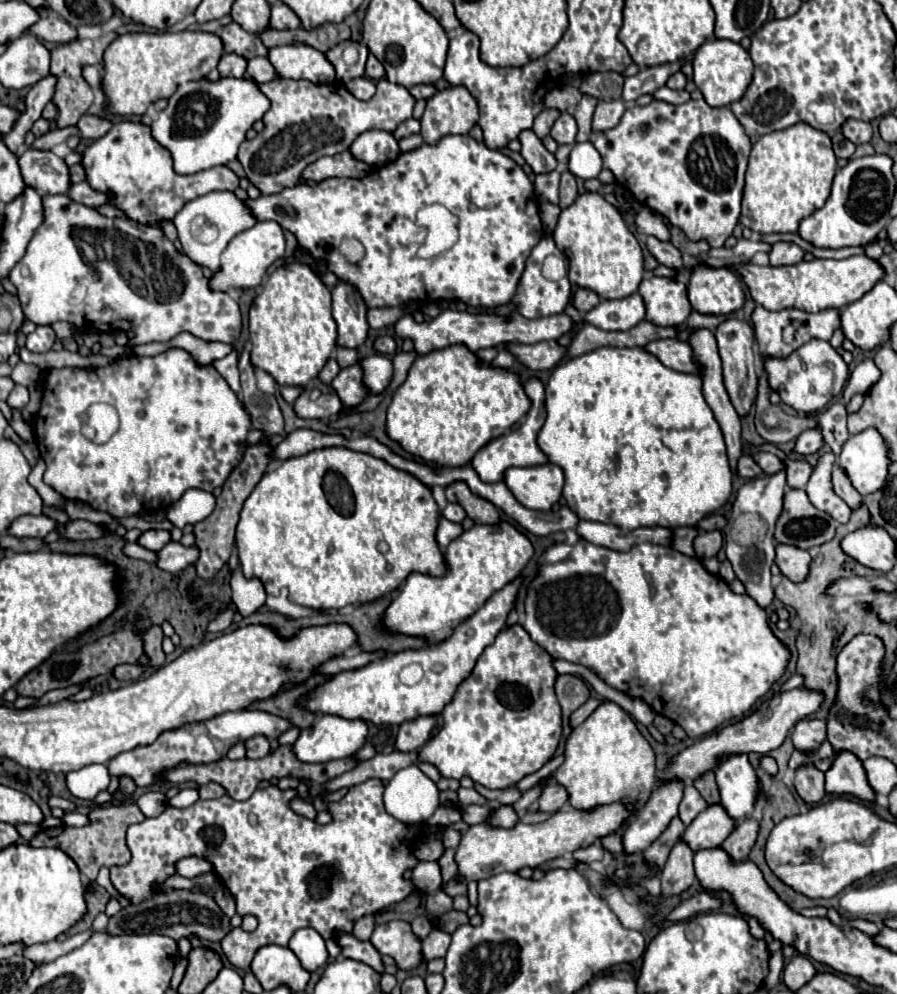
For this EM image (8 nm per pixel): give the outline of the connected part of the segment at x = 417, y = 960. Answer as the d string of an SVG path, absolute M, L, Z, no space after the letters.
M393 920L385 924L377 924L369 942L379 954L393 956L397 966L403 970L411 970L421 964L421 942L413 936L411 924L403 920Z

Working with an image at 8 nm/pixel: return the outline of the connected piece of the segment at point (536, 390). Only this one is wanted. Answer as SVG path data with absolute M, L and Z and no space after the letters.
M529 378L523 384L529 400L531 400L531 410L525 416L525 422L519 426L519 430L503 434L497 440L491 440L485 448L481 448L471 466L475 468L475 472L479 474L479 478L483 482L501 482L503 480L503 472L511 466L539 466L547 462L547 456L541 452L541 448L537 446L537 432L541 430L543 422L545 422L545 404L543 404L543 384L539 378Z

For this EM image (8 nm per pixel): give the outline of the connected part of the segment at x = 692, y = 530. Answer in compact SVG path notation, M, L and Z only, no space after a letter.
M679 527L673 530L673 538L671 538L671 546L681 552L681 554L687 554L696 558L696 554L693 548L693 541L697 536L696 527Z

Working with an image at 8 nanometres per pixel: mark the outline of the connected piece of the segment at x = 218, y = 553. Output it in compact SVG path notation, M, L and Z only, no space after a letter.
M265 440L259 442L259 444L255 444L255 446L251 446L251 448L247 448L245 458L241 460L241 464L225 480L223 490L217 496L215 510L203 522L199 522L199 524L193 526L195 546L199 550L199 558L197 558L197 576L199 578L211 578L211 576L215 576L221 570L221 566L229 560L229 550L231 550L231 546L235 542L235 526L237 526L237 520L239 520L241 506L247 500L247 496L253 492L253 488L257 486L257 482L261 480L261 476L265 474L267 464L271 462L269 452L271 452L271 448L265 444Z

